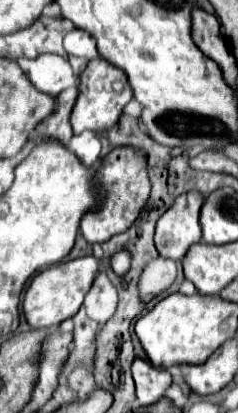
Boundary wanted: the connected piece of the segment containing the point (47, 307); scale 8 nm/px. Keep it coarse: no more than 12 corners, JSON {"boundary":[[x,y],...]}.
{"boundary":[[99,257],[35,275],[23,311],[33,329],[79,311],[101,269]]}

